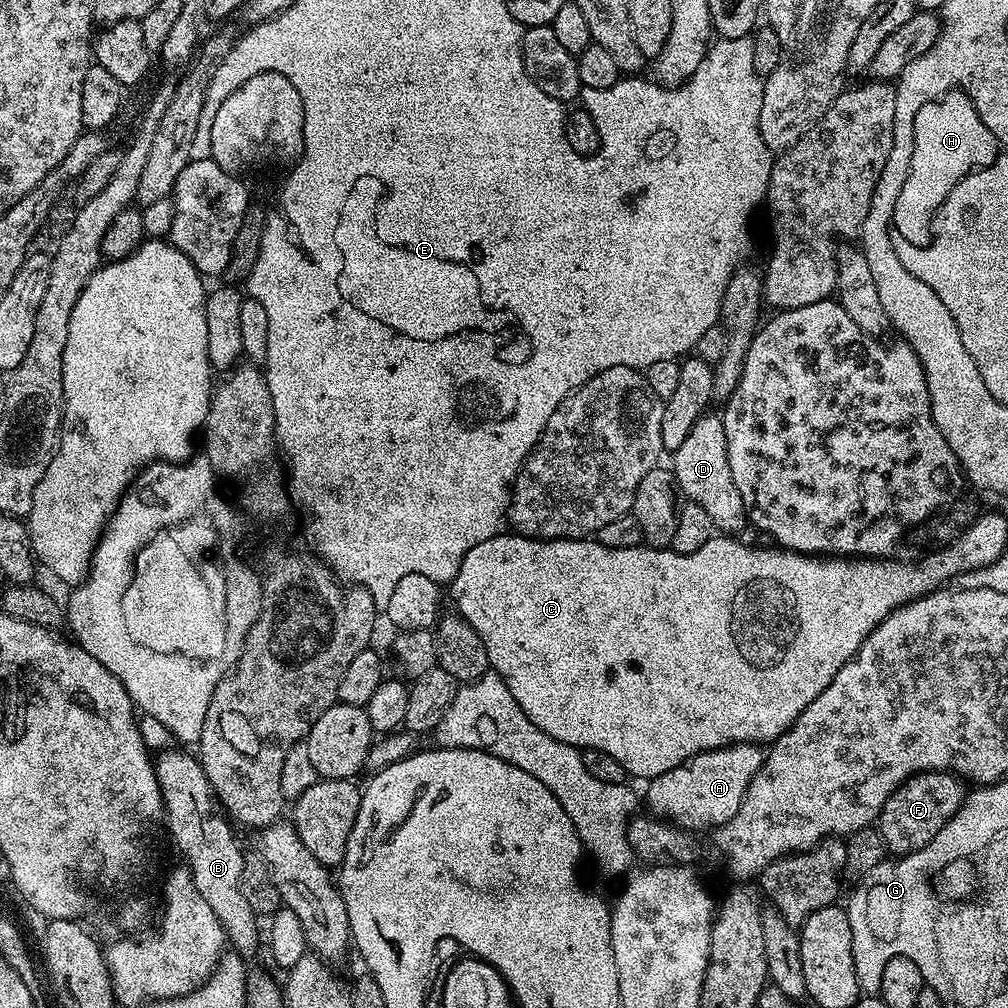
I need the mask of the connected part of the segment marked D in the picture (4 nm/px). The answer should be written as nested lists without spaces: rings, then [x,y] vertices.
[[[705,414],[698,418],[698,422],[694,422],[686,442],[682,442],[682,446],[678,446],[671,457],[670,468],[676,475],[679,491],[691,503],[702,506],[702,510],[710,514],[710,522],[714,522],[716,529],[724,534],[736,534],[746,524],[744,503],[742,494],[738,494],[738,486],[734,486],[734,478],[730,475],[724,421],[719,415],[712,415]]]

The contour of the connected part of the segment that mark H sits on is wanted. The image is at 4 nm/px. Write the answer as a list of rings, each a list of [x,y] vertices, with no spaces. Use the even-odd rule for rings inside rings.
[[[953,90],[936,100],[927,100],[922,110],[918,110],[918,118],[914,118],[914,150],[910,158],[910,174],[906,176],[906,182],[902,182],[898,202],[894,202],[893,231],[914,246],[926,247],[932,240],[932,223],[942,202],[946,202],[948,195],[956,191],[961,180],[965,180],[977,168],[993,164],[1001,152],[1002,149],[997,144],[994,134],[990,134],[986,122],[982,122],[978,110],[967,94]]]

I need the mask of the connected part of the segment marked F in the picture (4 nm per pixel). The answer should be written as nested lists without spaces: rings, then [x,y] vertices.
[[[920,772],[917,776],[911,776],[897,792],[890,794],[879,814],[878,831],[884,839],[885,849],[899,858],[926,847],[964,805],[964,788],[965,781],[950,772]]]

